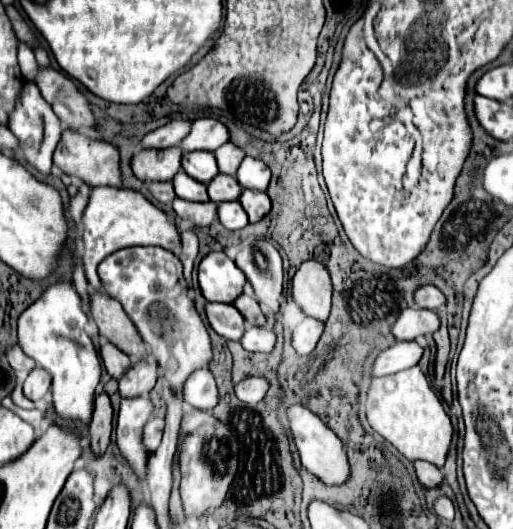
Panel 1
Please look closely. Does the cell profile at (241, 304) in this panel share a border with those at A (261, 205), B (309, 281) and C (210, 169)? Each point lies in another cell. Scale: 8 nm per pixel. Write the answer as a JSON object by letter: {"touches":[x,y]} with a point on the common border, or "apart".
{"A":"apart","B":"apart","C":"apart"}

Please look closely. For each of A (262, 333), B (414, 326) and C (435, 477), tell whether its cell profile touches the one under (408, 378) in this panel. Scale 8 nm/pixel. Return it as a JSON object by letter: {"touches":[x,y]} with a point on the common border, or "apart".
{"A":"apart","B":"apart","C":{"touches":[429,462]}}

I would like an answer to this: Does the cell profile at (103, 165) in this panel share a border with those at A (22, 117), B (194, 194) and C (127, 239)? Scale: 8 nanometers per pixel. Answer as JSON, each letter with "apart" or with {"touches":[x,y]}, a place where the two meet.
{"A":{"touches":[56,146]},"B":"apart","C":{"touches":[107,185]}}

